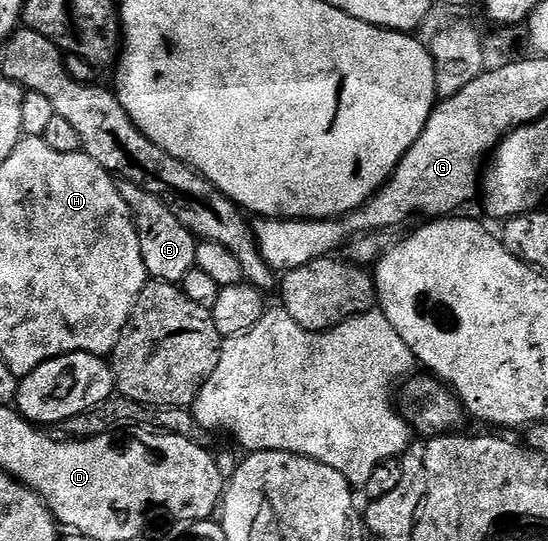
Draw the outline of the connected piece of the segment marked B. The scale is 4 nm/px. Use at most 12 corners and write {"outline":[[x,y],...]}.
{"outline":[[122,179],[155,281],[182,282],[198,241],[165,201]]}

